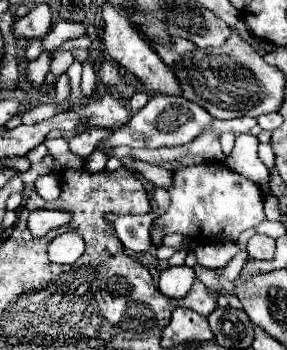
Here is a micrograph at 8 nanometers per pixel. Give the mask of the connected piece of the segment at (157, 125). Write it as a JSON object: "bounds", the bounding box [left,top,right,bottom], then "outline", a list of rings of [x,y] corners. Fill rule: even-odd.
{"bounds":[103,96,211,148],"outline":[[[151,96],[149,102],[135,112],[129,122],[123,124],[121,130],[115,130],[115,134],[103,144],[107,146],[129,146],[129,148],[161,148],[161,146],[181,146],[199,136],[199,132],[207,126],[211,120],[211,114],[203,110],[201,106],[195,106],[195,102],[185,100],[183,96]]]}

